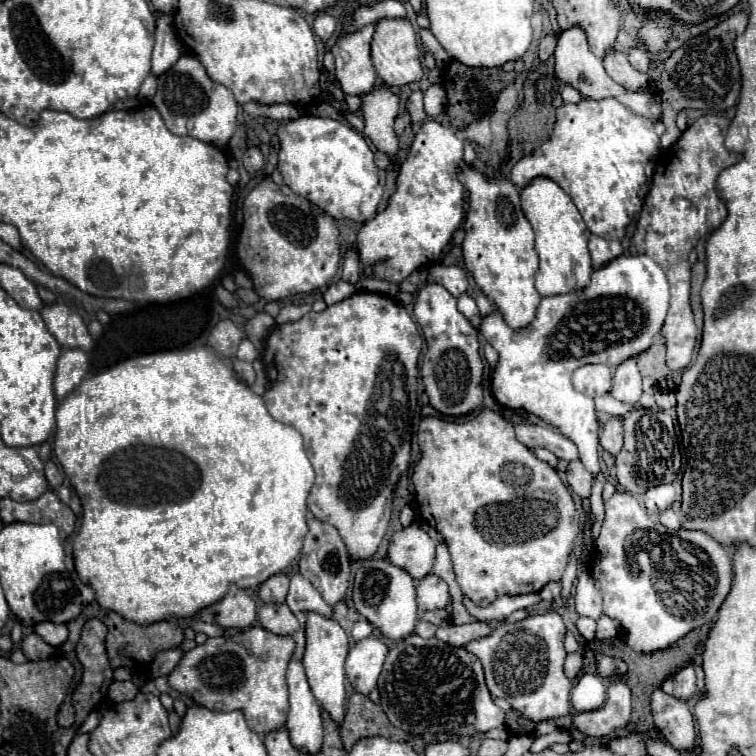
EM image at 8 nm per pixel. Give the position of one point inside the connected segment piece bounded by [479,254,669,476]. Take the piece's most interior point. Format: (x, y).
(616, 317)

